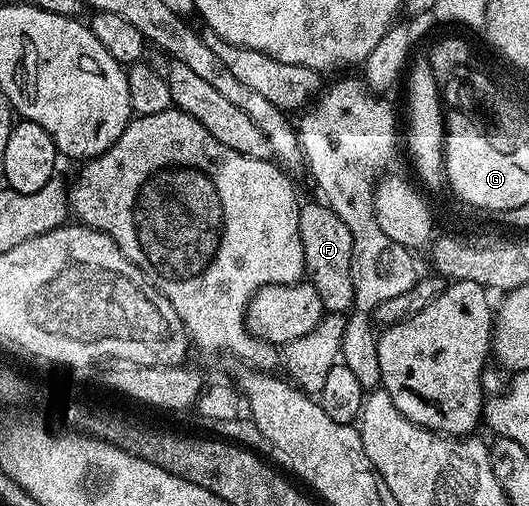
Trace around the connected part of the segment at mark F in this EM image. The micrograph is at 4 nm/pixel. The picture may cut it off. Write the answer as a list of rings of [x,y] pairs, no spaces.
[[[306,202],[299,208],[301,246],[304,247],[306,270],[311,282],[321,297],[323,308],[329,313],[345,314],[354,305],[354,284],[352,283],[351,231],[339,219],[330,206],[320,202]]]

